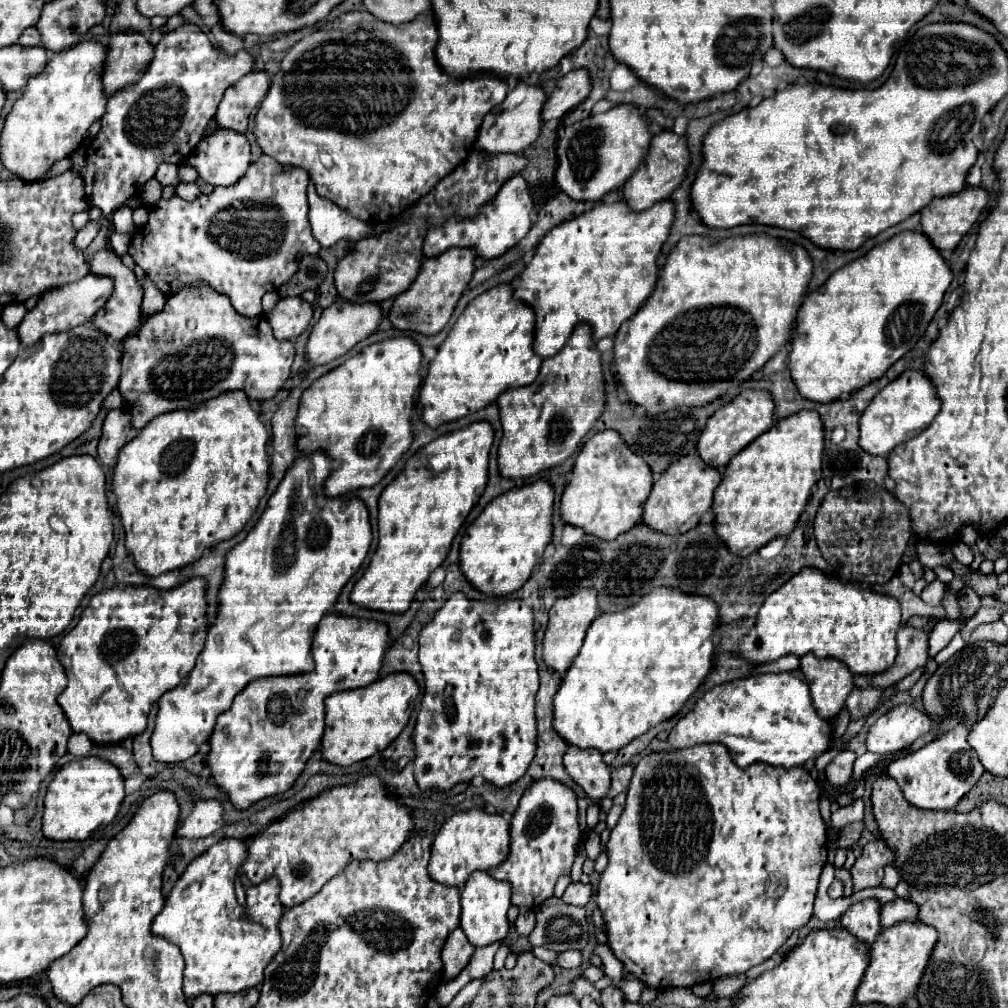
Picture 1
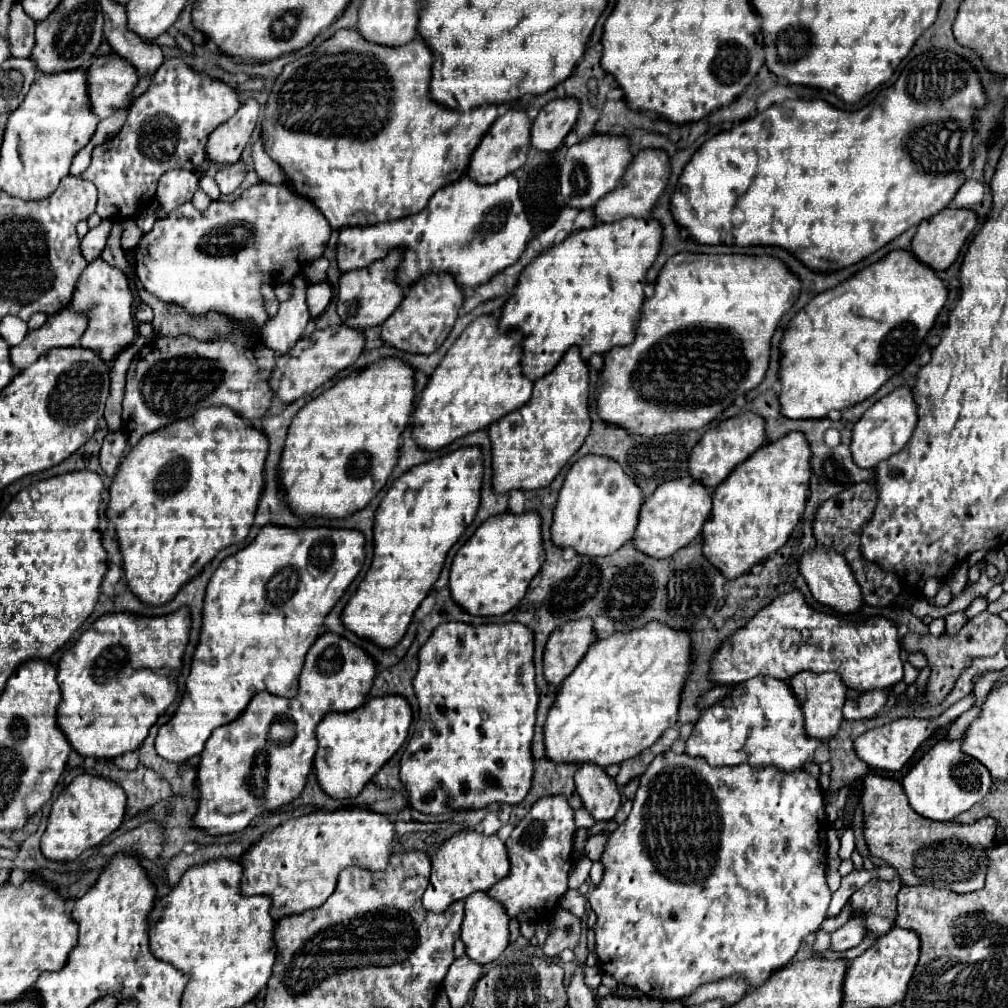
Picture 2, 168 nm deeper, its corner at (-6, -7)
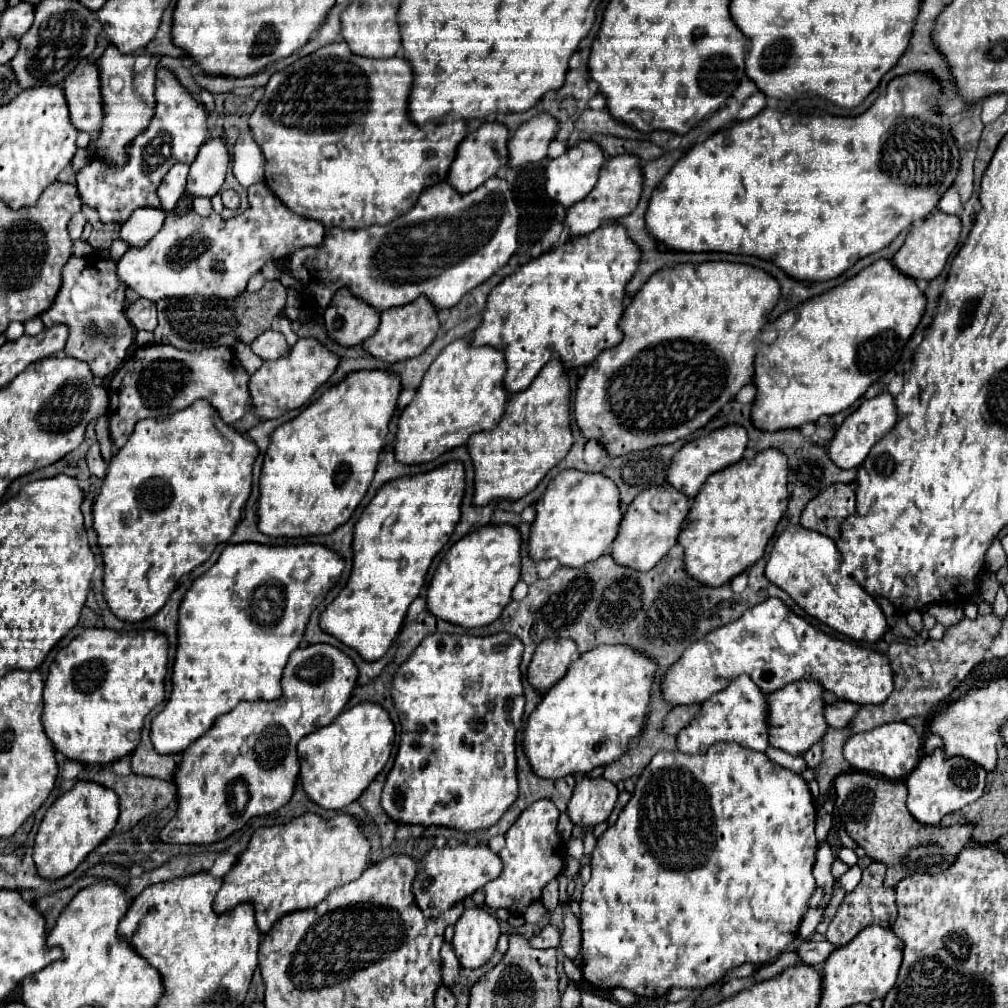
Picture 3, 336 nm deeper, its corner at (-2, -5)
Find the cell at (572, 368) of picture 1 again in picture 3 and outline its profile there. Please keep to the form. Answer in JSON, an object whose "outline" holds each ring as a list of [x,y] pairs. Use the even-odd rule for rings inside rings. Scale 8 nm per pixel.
{"outline":[[[554,355],[538,377],[518,395],[510,397],[500,423],[486,433],[474,433],[466,443],[474,465],[474,497],[472,505],[480,507],[492,499],[516,501],[528,495],[556,467],[572,447],[570,431],[570,385],[560,359]]]}

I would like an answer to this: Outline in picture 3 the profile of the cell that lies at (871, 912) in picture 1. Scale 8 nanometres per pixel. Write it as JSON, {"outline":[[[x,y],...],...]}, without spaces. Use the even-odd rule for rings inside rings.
{"outline":[[[802,941],[794,951],[800,957],[800,963],[818,967],[820,963],[824,963],[828,959],[828,955],[834,951],[836,947],[828,941]]]}

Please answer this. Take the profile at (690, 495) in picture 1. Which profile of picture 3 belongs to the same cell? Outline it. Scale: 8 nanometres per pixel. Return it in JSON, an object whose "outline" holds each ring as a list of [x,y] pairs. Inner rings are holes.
{"outline":[[[671,486],[659,488],[655,495],[652,491],[640,493],[628,505],[628,509],[620,521],[618,537],[612,543],[610,555],[614,557],[614,561],[618,565],[626,565],[626,567],[638,569],[642,573],[652,569],[676,543],[682,521],[686,519],[688,511],[690,511],[690,499]]]}

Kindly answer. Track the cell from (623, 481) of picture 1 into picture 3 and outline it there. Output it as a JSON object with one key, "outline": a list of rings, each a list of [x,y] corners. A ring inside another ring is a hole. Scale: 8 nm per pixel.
{"outline":[[[566,469],[558,473],[546,487],[546,493],[536,501],[536,517],[530,525],[530,539],[528,539],[530,559],[532,561],[558,559],[558,563],[564,567],[580,567],[606,555],[618,533],[618,525],[622,519],[618,495],[620,495],[618,487],[600,473],[582,473],[574,469]]]}

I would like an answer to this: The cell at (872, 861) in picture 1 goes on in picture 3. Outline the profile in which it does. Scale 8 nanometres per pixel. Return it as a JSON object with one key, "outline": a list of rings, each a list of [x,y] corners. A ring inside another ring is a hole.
{"outline":[[[872,863],[862,871],[862,881],[856,885],[856,889],[852,893],[848,893],[842,899],[834,919],[828,925],[826,939],[830,943],[844,945],[844,943],[852,941],[868,925],[880,925],[884,929],[890,929],[894,925],[894,921],[896,921],[896,897],[894,897],[894,889],[882,885],[884,875],[886,875],[886,865],[882,865],[882,863]]]}

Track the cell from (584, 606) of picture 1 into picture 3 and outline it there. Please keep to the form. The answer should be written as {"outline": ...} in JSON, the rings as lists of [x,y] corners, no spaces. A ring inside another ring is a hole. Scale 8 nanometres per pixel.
{"outline":[[[572,639],[542,641],[536,647],[528,667],[530,685],[540,693],[544,693],[562,679],[574,657],[576,657],[576,643]]]}

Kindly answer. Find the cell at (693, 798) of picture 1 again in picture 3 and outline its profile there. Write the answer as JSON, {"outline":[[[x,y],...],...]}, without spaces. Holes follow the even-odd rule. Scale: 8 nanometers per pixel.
{"outline":[[[718,743],[712,745],[702,755],[686,755],[680,751],[660,751],[650,761],[650,765],[638,777],[632,799],[622,809],[618,821],[606,829],[598,839],[596,849],[592,851],[592,877],[582,889],[580,899],[580,923],[582,923],[582,953],[580,967],[582,977],[598,989],[624,987],[638,997],[658,999],[674,987],[686,989],[704,989],[718,979],[722,979],[730,969],[740,967],[742,963],[764,965],[774,961],[784,947],[788,947],[800,927],[804,913],[808,911],[808,899],[816,889],[812,877],[814,857],[818,849],[818,839],[814,835],[816,807],[808,791],[808,783],[794,771],[776,767],[764,753],[746,749],[742,745]]]}

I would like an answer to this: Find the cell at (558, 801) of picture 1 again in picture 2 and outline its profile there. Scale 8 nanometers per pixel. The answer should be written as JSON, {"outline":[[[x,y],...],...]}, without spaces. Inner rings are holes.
{"outline":[[[546,795],[534,803],[534,811],[522,819],[506,839],[510,873],[488,889],[488,895],[500,901],[510,917],[526,913],[530,919],[546,921],[558,907],[568,889],[568,871],[572,867],[572,839],[576,833],[574,811],[562,795]]]}

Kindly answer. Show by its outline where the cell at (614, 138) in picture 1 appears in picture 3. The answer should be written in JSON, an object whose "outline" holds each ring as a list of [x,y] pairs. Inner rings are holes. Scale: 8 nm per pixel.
{"outline":[[[580,141],[578,145],[570,147],[564,155],[560,155],[558,159],[552,159],[546,167],[548,197],[564,207],[570,207],[576,201],[582,201],[582,197],[586,197],[594,189],[594,185],[598,181],[598,171],[604,161],[606,161],[606,157],[604,157],[602,149],[592,141]]]}

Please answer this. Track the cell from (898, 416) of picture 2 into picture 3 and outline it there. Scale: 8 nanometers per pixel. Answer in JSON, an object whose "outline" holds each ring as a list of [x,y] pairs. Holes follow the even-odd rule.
{"outline":[[[880,393],[868,401],[864,401],[854,413],[850,413],[844,423],[836,429],[830,445],[828,445],[828,453],[830,459],[834,461],[834,465],[838,465],[840,469],[854,469],[858,467],[868,451],[872,449],[872,445],[882,439],[886,433],[892,431],[892,427],[896,425],[896,407],[894,407],[894,397],[890,393]]]}

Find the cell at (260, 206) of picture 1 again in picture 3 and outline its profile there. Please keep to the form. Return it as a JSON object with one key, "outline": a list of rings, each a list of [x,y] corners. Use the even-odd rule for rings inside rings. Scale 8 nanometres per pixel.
{"outline":[[[256,183],[248,187],[248,203],[250,207],[242,211],[240,215],[222,221],[218,213],[212,213],[208,217],[200,217],[196,211],[186,213],[166,213],[166,221],[160,229],[160,233],[154,235],[154,239],[142,247],[130,247],[124,257],[118,261],[118,279],[132,291],[136,291],[140,297],[146,297],[150,301],[158,301],[164,297],[186,297],[186,295],[214,295],[222,299],[232,299],[240,295],[246,287],[246,281],[262,269],[268,261],[282,261],[286,259],[294,249],[304,245],[318,245],[324,239],[324,227],[322,223],[306,217],[298,217],[292,213],[282,201],[264,185]],[[216,261],[222,261],[226,265],[226,271],[216,271]]]}

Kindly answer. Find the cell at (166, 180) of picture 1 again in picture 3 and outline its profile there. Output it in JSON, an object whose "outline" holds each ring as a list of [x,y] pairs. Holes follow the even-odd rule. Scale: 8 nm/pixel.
{"outline":[[[176,163],[166,173],[166,177],[162,179],[162,183],[158,187],[158,197],[162,201],[164,211],[172,211],[176,207],[178,199],[184,195],[186,177],[188,177],[188,165],[186,163]]]}

